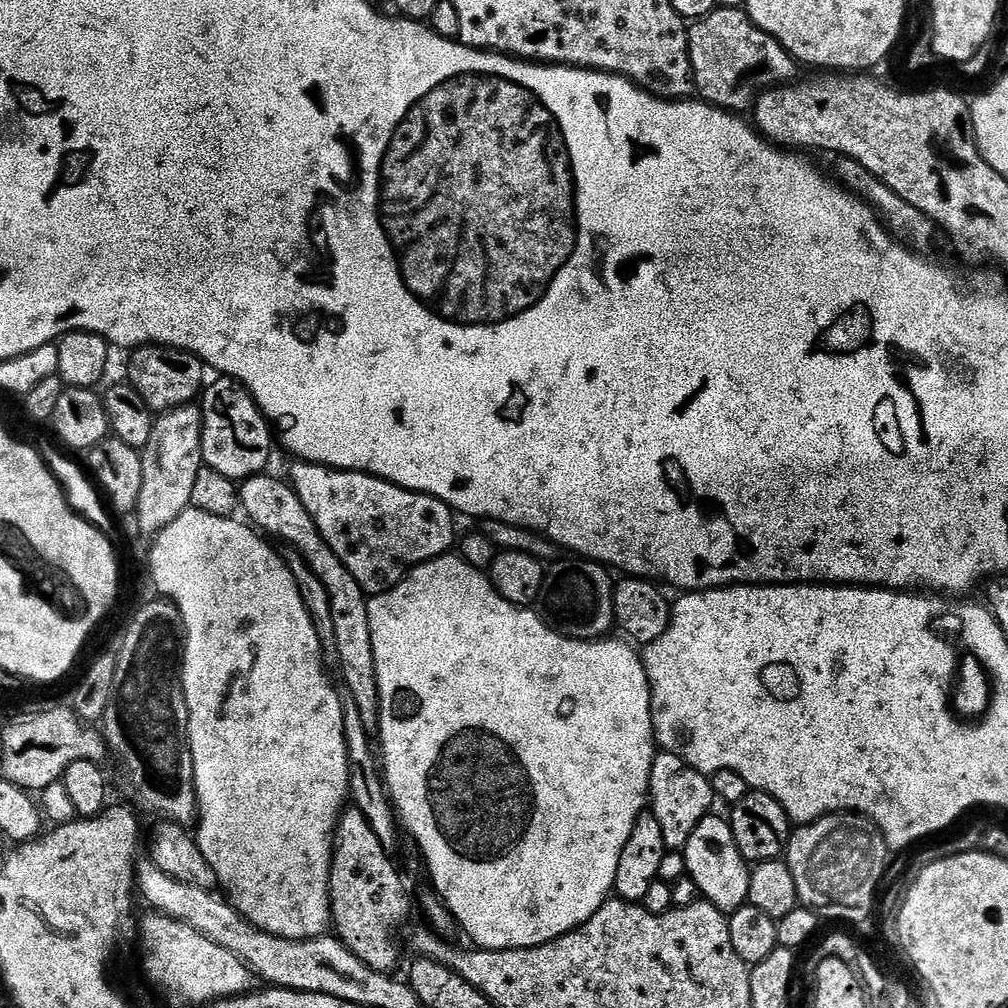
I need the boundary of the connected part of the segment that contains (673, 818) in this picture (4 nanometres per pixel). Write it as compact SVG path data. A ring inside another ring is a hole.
M661 751L652 763L648 790L650 811L658 818L658 826L662 826L665 849L682 850L698 822L702 822L704 817L713 811L714 793L711 779L705 773L691 768L681 756Z

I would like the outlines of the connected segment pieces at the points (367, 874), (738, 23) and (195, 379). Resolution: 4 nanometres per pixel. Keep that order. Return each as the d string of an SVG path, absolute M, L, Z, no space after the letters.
M349 807L336 825L328 897L332 900L331 927L339 940L366 966L392 974L400 964L396 931L407 922L412 904L404 880L388 854L389 849L379 841L367 818L357 807Z
M715 7L710 14L695 21L688 28L688 57L692 67L692 82L699 99L726 112L740 114L755 101L761 92L776 86L784 86L795 81L798 61L776 41L773 36L766 34L748 17L744 8Z
M147 344L144 348L135 349L129 356L132 357L128 360L127 383L131 384L135 392L142 398L142 402L148 407L148 411L153 414L169 412L182 407L183 404L193 403L205 387L206 365L193 352L183 352L177 348L161 348L159 344Z

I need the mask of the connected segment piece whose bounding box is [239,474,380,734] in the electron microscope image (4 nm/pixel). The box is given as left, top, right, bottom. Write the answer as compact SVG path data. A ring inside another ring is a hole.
M261 474L243 481L239 485L239 490L242 510L249 516L247 519L265 535L276 536L294 546L293 551L303 558L304 564L310 566L312 572L317 574L319 581L326 587L326 592L330 597L330 612L333 615L335 637L338 638L339 660L342 661L344 681L347 686L350 686L351 693L354 694L355 705L358 706L362 722L365 724L365 730L370 734L375 733L380 726L380 695L378 694L376 667L374 666L374 642L370 638L367 593L361 589L358 582L355 582L354 576L346 569L345 564L330 550L329 544L322 538L317 524L310 518L310 514L302 505L301 499L298 498L287 481Z

